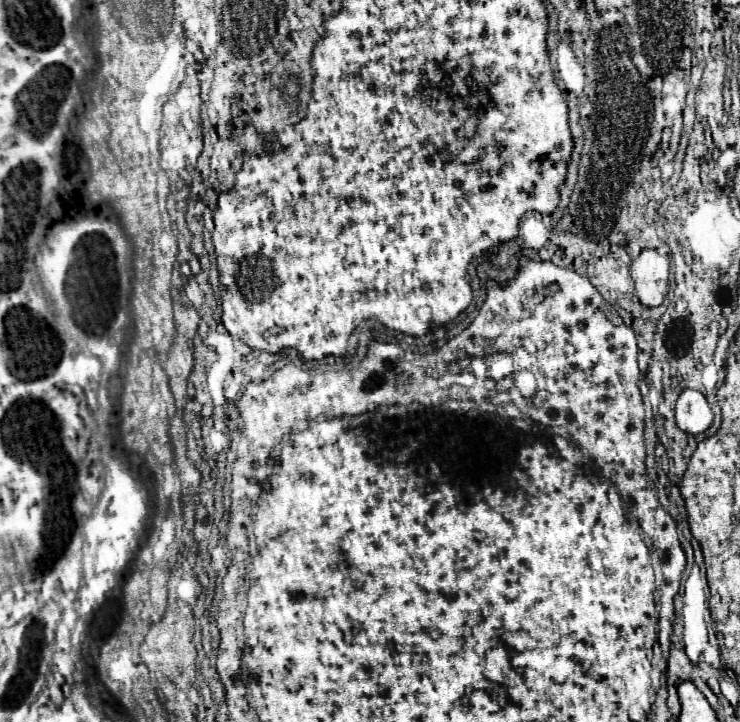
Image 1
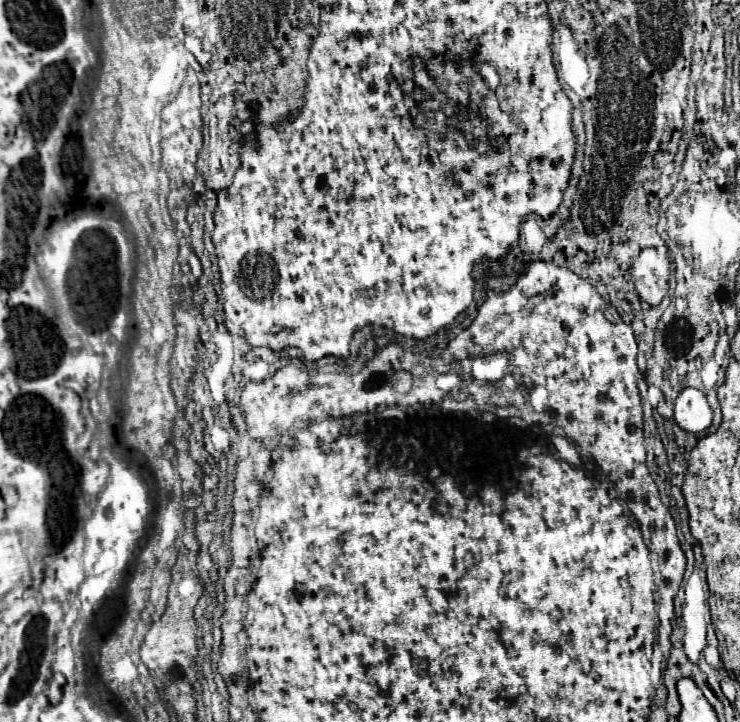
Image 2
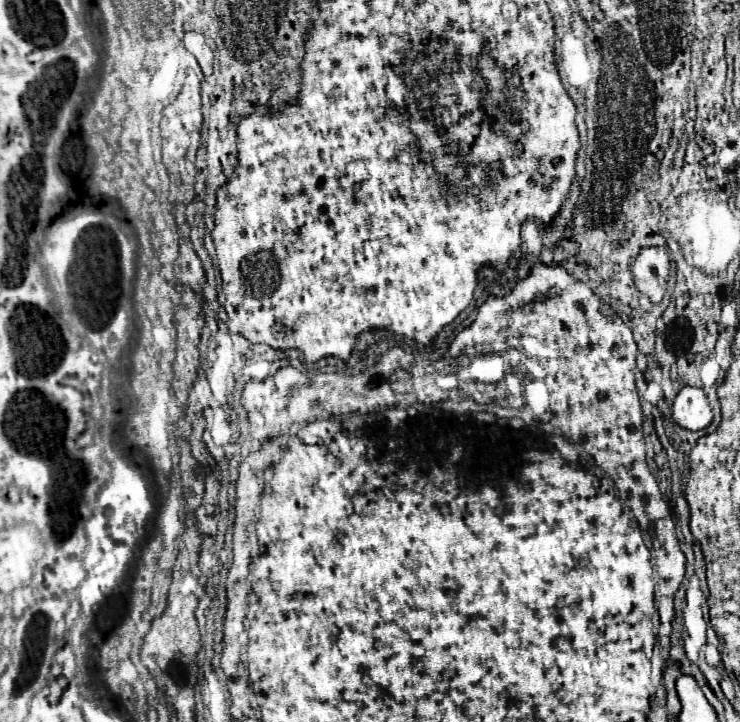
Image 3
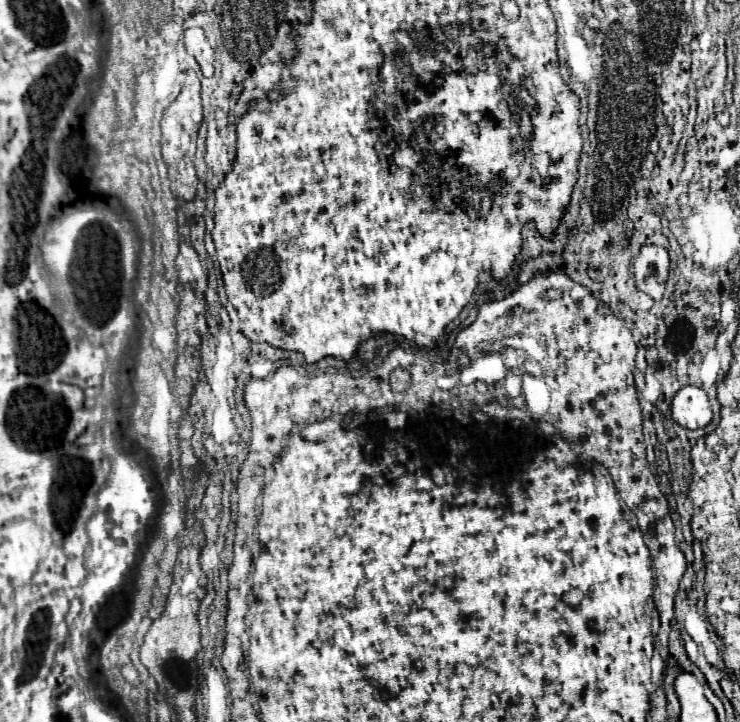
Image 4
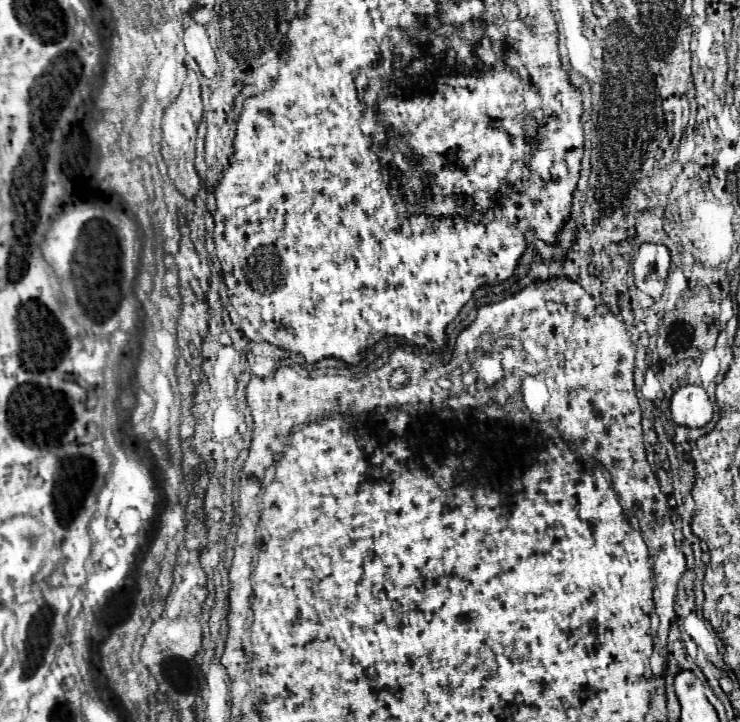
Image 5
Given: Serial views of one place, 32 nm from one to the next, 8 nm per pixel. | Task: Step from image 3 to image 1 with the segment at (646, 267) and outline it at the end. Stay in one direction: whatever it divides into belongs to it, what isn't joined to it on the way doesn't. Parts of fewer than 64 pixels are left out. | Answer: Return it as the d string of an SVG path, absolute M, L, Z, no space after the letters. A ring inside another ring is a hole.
M644 250L630 266L632 280L636 284L636 296L644 306L656 308L668 294L668 256L656 250Z

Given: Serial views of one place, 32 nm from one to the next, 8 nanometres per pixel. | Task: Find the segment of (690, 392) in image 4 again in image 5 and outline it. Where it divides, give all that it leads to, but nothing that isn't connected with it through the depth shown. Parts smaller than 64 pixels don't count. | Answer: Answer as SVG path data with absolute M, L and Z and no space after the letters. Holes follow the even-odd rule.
M682 386L670 402L672 420L686 428L702 428L712 420L712 404L702 386Z

